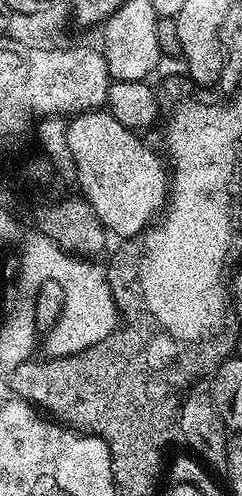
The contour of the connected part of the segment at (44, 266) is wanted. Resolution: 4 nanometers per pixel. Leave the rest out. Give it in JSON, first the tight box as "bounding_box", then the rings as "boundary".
{"bounding_box":[19,238,113,353],"boundary":[[[43,238],[41,249],[19,249],[19,260],[25,264],[25,289],[33,289],[33,281],[45,281],[45,277],[57,277],[65,289],[69,289],[69,305],[65,305],[65,317],[55,317],[53,330],[48,330],[49,349],[53,353],[69,353],[69,349],[79,349],[81,345],[89,347],[89,341],[99,343],[109,337],[113,326],[113,292],[109,289],[107,273],[97,273],[97,263],[60,249],[51,239]]]}

